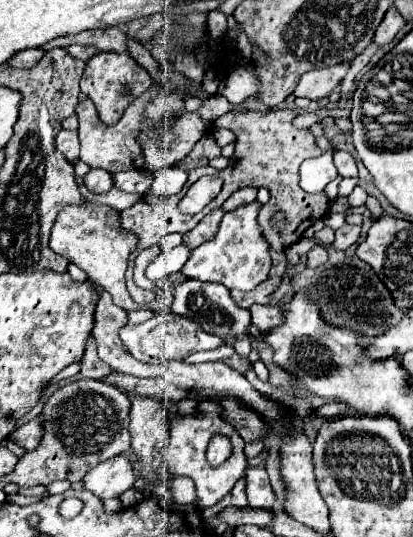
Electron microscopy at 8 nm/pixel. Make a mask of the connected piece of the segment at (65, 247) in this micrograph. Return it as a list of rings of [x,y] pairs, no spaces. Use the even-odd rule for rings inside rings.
[[[85,201],[81,205],[67,205],[55,219],[55,225],[51,229],[49,247],[53,253],[69,259],[79,269],[87,273],[87,277],[105,289],[113,303],[119,305],[125,311],[139,309],[141,305],[135,303],[125,291],[125,271],[127,271],[127,257],[131,249],[135,247],[135,237],[131,233],[123,233],[119,225],[119,211],[107,205],[99,205],[93,201]]]

